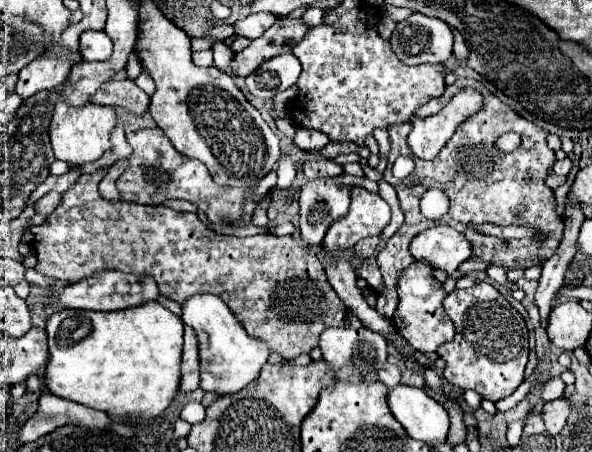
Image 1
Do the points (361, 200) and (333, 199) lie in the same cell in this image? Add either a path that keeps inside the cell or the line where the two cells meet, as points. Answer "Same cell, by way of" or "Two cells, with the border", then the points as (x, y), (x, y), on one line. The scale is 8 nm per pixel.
Two cells, with the border (322, 245), (332, 223), (335, 223), (338, 219), (344, 219), (348, 215), (353, 187)

